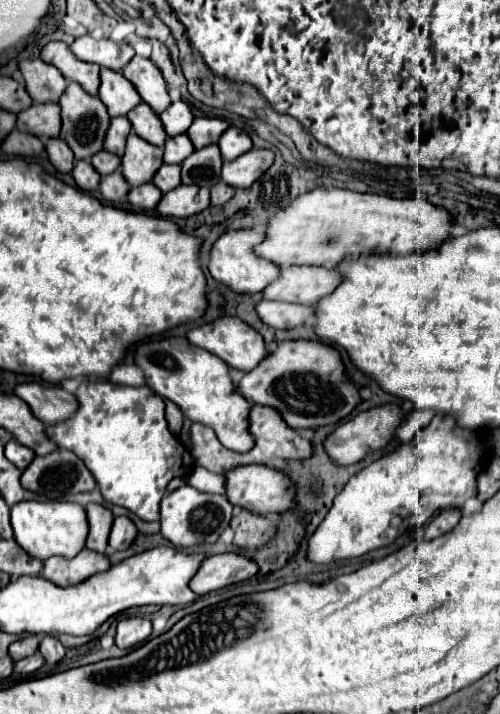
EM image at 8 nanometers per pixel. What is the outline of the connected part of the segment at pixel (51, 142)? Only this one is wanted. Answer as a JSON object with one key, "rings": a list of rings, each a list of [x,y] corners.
{"rings":[[[48,139],[46,141],[46,151],[50,163],[58,169],[58,173],[70,173],[74,167],[74,153],[64,145],[62,139]]]}

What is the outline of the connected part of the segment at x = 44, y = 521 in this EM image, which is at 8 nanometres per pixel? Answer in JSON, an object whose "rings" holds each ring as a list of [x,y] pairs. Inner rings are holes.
{"rings":[[[22,501],[12,509],[12,529],[18,545],[34,559],[48,559],[52,555],[76,557],[84,549],[88,537],[88,519],[84,507],[68,501]]]}

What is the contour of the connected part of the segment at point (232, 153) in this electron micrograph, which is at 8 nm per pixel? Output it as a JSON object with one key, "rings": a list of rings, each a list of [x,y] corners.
{"rings":[[[230,127],[222,137],[220,137],[220,151],[224,161],[232,161],[240,155],[244,155],[246,151],[252,149],[252,139],[244,129],[238,127]]]}

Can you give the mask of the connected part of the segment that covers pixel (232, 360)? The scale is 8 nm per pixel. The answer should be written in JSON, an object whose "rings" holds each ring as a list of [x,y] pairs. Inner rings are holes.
{"rings":[[[222,317],[216,319],[216,323],[208,323],[208,325],[200,325],[196,329],[192,329],[188,333],[188,341],[196,347],[204,347],[206,351],[218,355],[222,361],[226,361],[230,367],[240,369],[240,371],[252,371],[260,361],[264,361],[264,357],[268,357],[268,349],[264,343],[264,337],[252,329],[250,325],[246,325],[244,321],[240,321],[238,317]]]}

